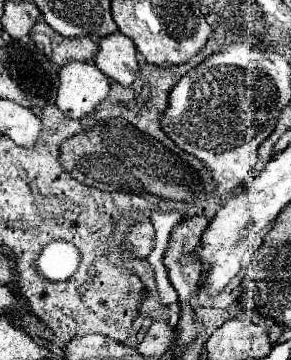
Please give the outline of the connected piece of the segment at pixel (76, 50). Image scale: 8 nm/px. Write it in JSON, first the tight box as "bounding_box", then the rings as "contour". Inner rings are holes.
{"bounding_box":[30,20,98,64],"contour":[[[38,20],[30,32],[30,40],[42,50],[52,62],[56,64],[66,64],[70,60],[80,60],[88,62],[94,58],[98,46],[90,38],[64,38],[62,34],[54,32],[44,20]]]}

